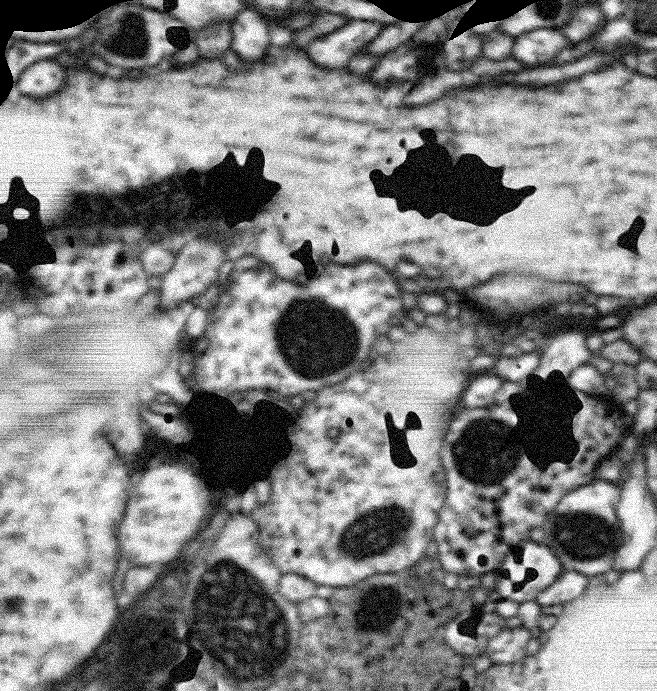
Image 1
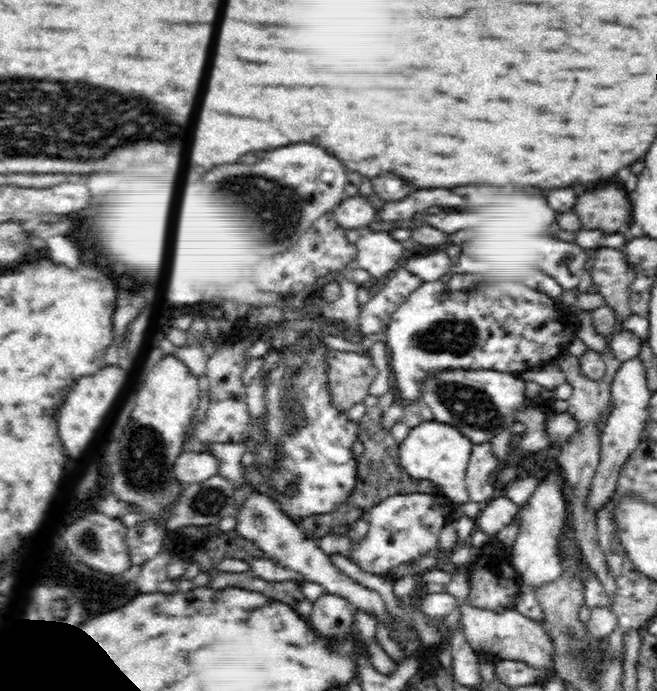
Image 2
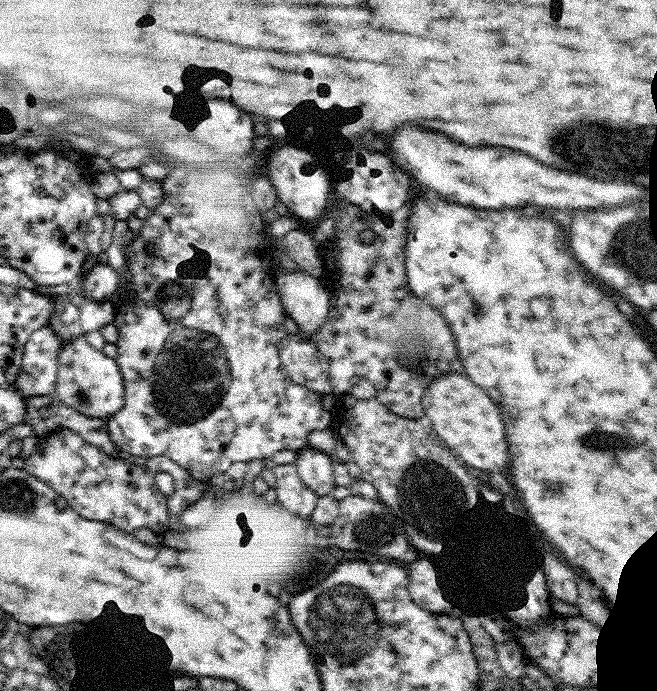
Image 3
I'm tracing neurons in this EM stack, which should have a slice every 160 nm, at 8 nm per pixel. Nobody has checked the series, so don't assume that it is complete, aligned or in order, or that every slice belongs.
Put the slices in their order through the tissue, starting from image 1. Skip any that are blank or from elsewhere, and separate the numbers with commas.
1, 2, 3

